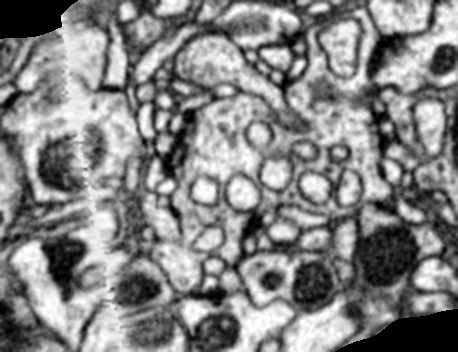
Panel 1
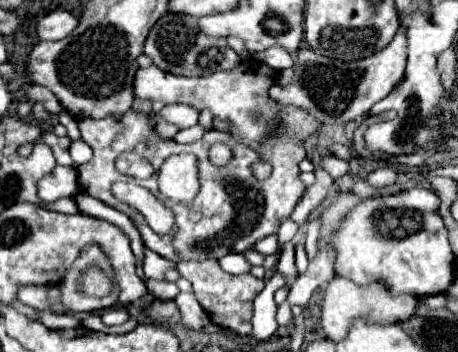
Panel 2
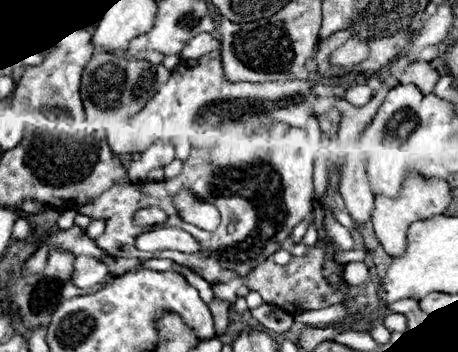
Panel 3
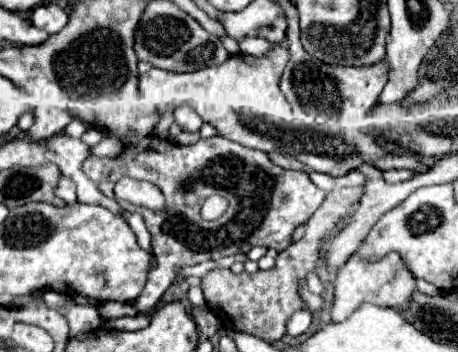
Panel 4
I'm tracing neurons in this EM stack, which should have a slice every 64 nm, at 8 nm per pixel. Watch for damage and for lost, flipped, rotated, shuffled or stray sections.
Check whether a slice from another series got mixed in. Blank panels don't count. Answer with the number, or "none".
none

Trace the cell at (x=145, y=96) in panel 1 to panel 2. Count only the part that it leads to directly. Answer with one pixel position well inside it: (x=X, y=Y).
(x=265, y=308)

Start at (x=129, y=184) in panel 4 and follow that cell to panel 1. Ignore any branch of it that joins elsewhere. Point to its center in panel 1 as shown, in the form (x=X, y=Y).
(x=208, y=59)

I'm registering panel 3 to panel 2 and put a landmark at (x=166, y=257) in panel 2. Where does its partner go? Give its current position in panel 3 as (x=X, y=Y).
(x=222, y=279)

